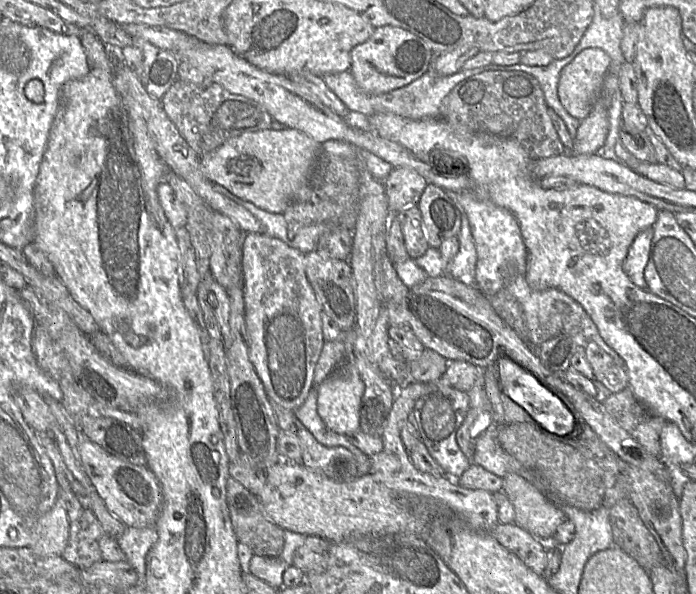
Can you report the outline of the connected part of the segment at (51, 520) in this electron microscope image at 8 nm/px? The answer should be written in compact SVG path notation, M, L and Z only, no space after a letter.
M58 496L54 506L38 521L36 540L31 549L39 556L62 556L70 536L70 521L67 516L65 503Z

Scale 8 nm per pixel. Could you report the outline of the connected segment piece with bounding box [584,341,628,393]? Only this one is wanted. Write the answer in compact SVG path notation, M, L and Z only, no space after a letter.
M586 342L584 348L596 381L602 383L611 393L619 392L628 386L625 369L620 367L596 343Z

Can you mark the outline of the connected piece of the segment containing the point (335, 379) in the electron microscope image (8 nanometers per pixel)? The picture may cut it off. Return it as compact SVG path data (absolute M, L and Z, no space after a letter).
M348 362L318 387L317 412L330 430L347 436L359 430L364 389L357 369Z

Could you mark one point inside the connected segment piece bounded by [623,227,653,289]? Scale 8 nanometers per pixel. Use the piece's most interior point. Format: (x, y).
(637, 257)

